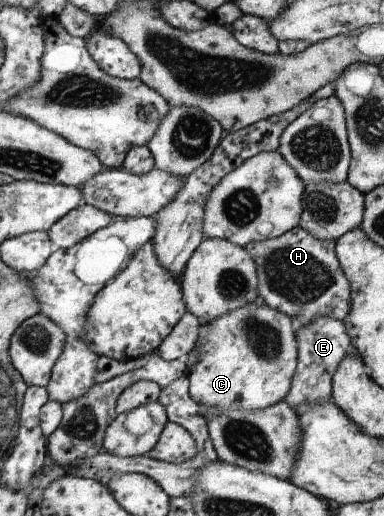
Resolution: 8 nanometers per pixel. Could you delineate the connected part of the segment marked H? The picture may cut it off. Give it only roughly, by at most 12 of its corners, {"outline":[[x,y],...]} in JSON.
{"outline":[[300,225],[246,245],[261,301],[297,326],[347,319],[337,252]]}

